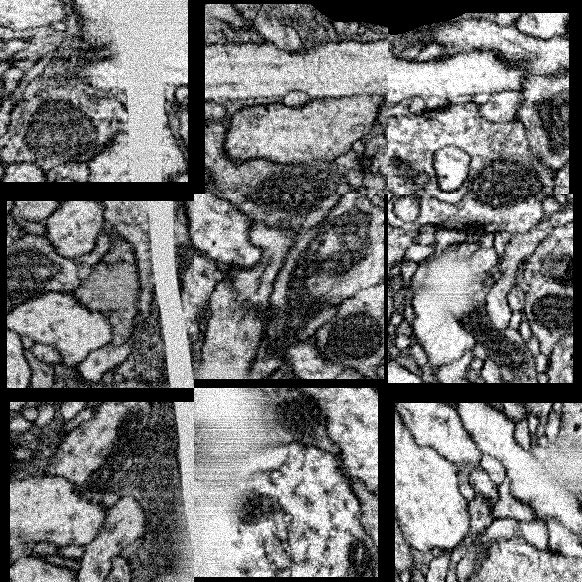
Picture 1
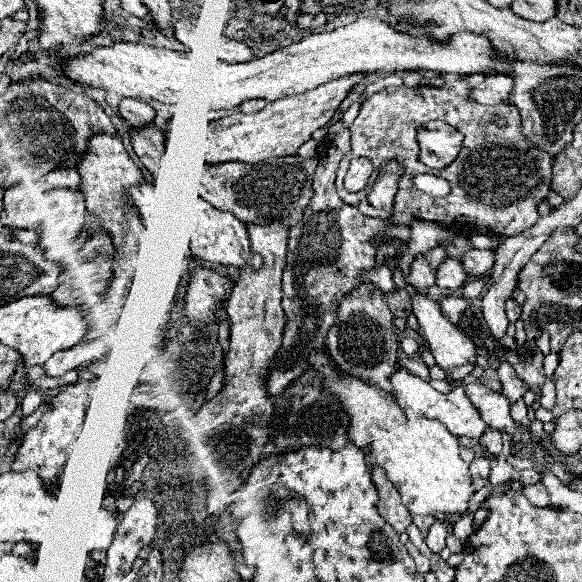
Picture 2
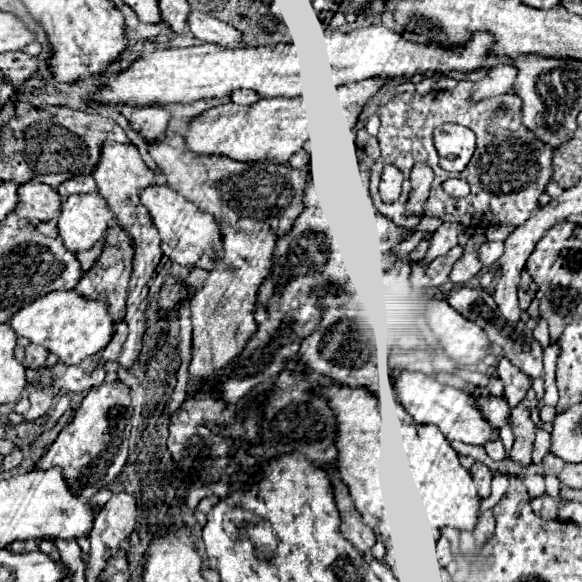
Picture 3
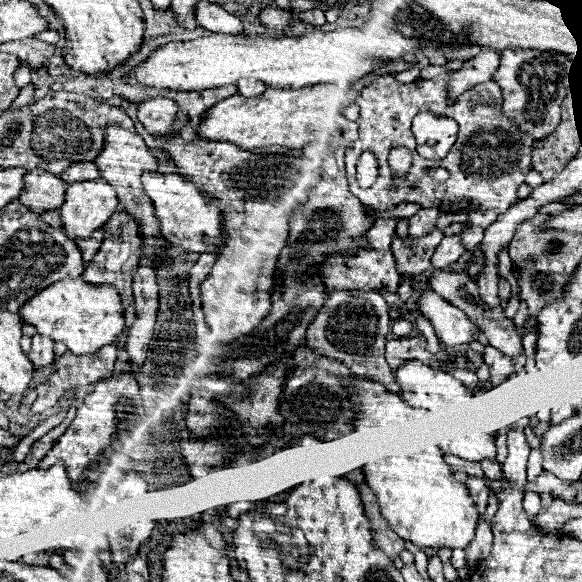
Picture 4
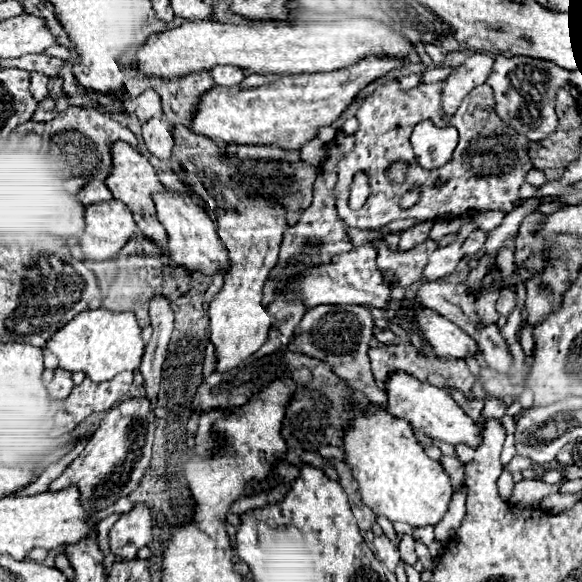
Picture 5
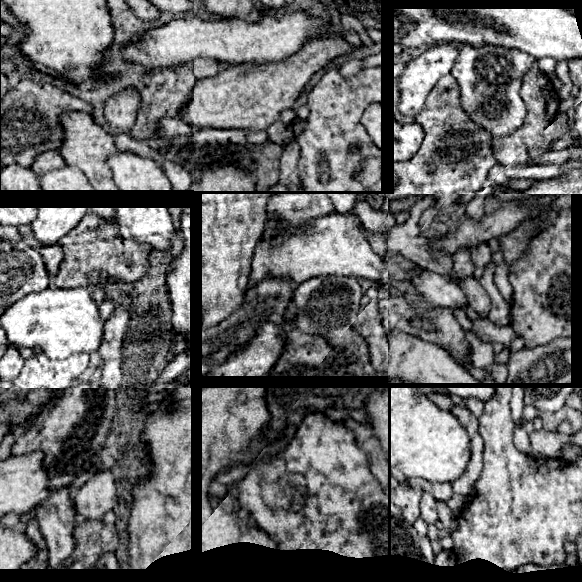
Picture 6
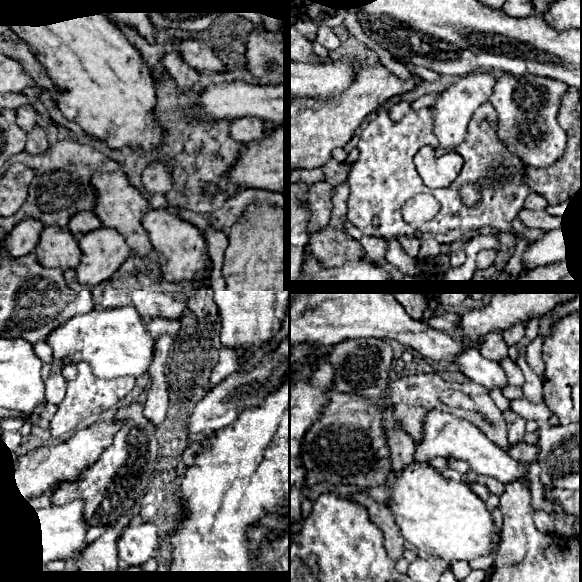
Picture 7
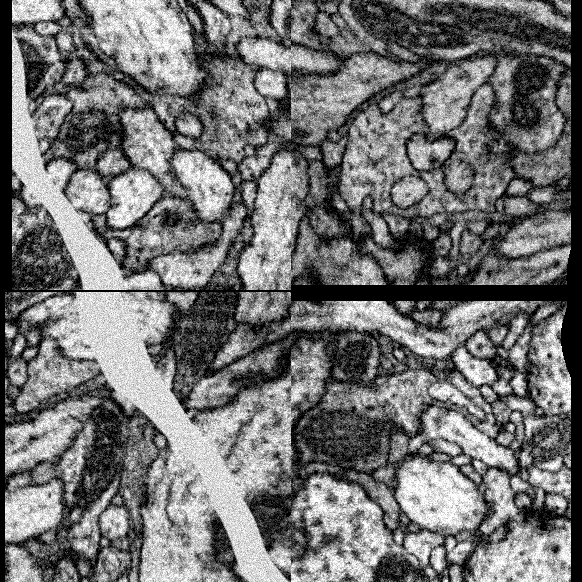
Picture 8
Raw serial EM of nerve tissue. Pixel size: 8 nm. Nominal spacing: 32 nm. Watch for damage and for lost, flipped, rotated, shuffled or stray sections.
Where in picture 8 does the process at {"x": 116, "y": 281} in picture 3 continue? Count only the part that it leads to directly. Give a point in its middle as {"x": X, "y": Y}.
{"x": 172, "y": 227}

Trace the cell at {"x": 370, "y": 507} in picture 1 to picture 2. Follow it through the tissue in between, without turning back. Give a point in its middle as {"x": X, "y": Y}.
{"x": 390, "y": 508}

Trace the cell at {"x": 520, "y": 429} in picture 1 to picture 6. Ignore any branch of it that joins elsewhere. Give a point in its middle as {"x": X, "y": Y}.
{"x": 524, "y": 510}

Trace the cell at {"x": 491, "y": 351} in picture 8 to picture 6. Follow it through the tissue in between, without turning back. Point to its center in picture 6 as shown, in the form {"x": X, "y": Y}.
{"x": 464, "y": 268}

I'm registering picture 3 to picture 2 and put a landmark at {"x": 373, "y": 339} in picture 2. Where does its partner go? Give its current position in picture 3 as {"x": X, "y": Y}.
{"x": 361, "y": 339}

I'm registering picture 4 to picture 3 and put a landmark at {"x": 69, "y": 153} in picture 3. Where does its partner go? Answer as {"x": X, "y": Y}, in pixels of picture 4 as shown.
{"x": 78, "y": 141}

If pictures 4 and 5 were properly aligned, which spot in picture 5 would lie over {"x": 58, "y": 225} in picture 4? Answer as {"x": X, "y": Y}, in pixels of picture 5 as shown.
{"x": 78, "y": 253}

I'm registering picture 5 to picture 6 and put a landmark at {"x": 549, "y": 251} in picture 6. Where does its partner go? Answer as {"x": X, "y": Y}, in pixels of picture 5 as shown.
{"x": 576, "y": 304}

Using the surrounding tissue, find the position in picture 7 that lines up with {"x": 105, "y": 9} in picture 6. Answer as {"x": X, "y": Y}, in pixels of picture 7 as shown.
{"x": 144, "y": 70}

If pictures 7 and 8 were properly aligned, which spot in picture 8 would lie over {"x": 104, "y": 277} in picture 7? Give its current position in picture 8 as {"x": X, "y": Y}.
{"x": 133, "y": 221}

